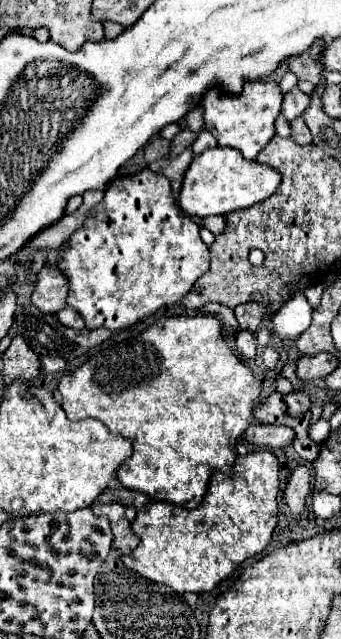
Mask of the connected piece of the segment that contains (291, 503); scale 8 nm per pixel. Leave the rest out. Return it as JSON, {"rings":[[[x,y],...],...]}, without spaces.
{"rings":[[[300,465],[292,471],[286,489],[284,489],[284,499],[294,515],[300,515],[306,507],[306,497],[312,491],[312,471],[306,465]]]}

